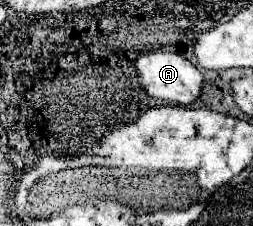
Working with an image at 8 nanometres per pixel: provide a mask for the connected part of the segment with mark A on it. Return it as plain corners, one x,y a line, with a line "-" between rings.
158,51
158,53
140,55
136,59
136,69
138,69
138,75
140,75
140,85
144,87
144,91
150,97
174,101
178,105
190,105
202,95
202,85
204,85
202,73
198,71
196,65
192,65
192,61
188,61
180,53

